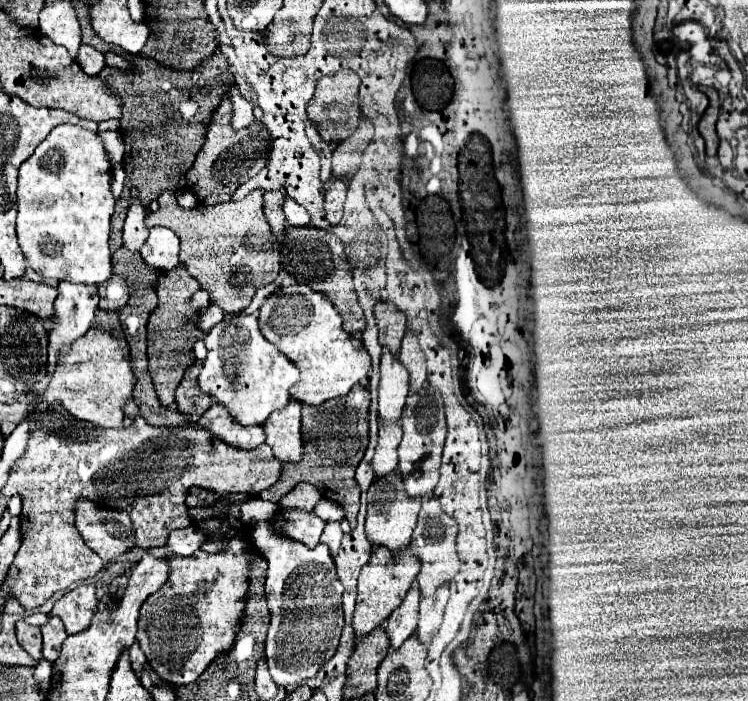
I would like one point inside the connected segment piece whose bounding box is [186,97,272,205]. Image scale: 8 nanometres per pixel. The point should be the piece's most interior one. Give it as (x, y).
(229, 158)

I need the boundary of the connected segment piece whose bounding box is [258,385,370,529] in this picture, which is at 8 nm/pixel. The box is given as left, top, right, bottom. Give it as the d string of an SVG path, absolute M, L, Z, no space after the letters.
M356 385L348 397L326 401L320 405L320 409L302 409L302 437L306 455L304 461L298 465L282 465L282 477L272 487L260 493L260 499L278 503L286 493L290 493L298 483L306 481L320 489L322 497L336 501L346 511L346 519L350 521L350 527L356 527L356 515L360 509L360 487L354 479L354 471L358 463L364 457L364 451L368 447L368 407L370 407L370 393Z

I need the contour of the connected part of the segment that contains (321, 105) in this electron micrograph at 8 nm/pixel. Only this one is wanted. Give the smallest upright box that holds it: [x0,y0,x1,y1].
[308,69,360,141]

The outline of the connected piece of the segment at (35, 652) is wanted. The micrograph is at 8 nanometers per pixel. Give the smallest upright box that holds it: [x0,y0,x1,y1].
[16,621,42,659]

